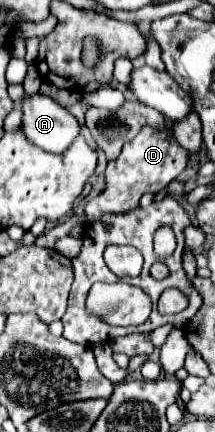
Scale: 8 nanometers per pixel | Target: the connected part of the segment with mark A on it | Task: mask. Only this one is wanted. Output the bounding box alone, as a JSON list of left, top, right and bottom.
[20,94,80,154]

